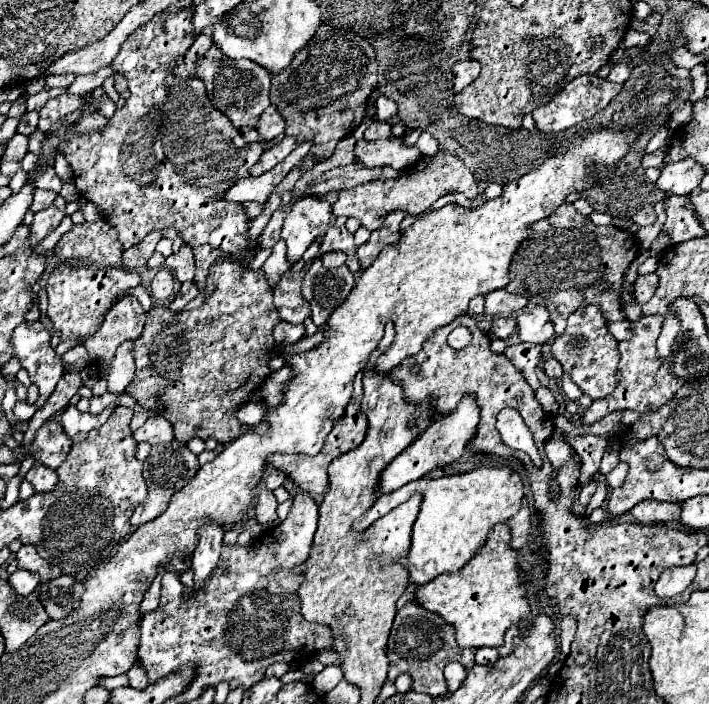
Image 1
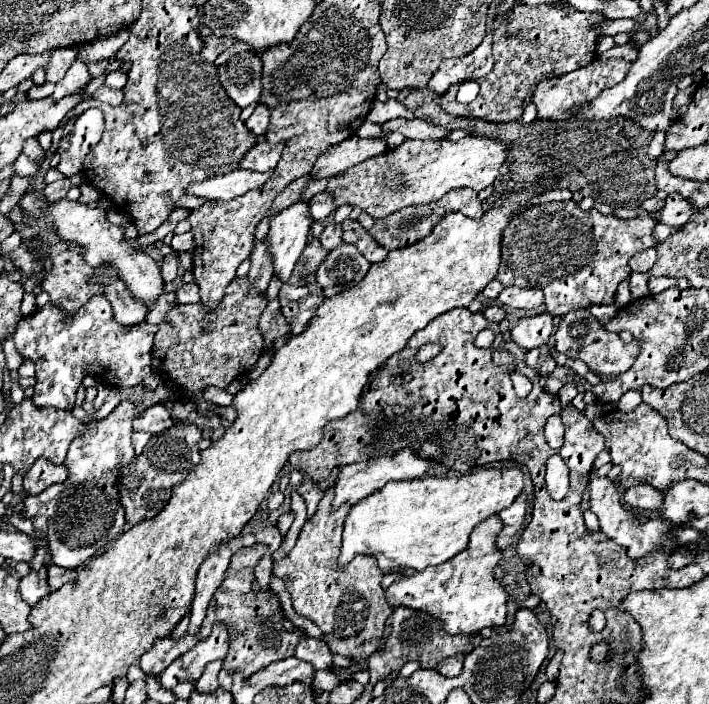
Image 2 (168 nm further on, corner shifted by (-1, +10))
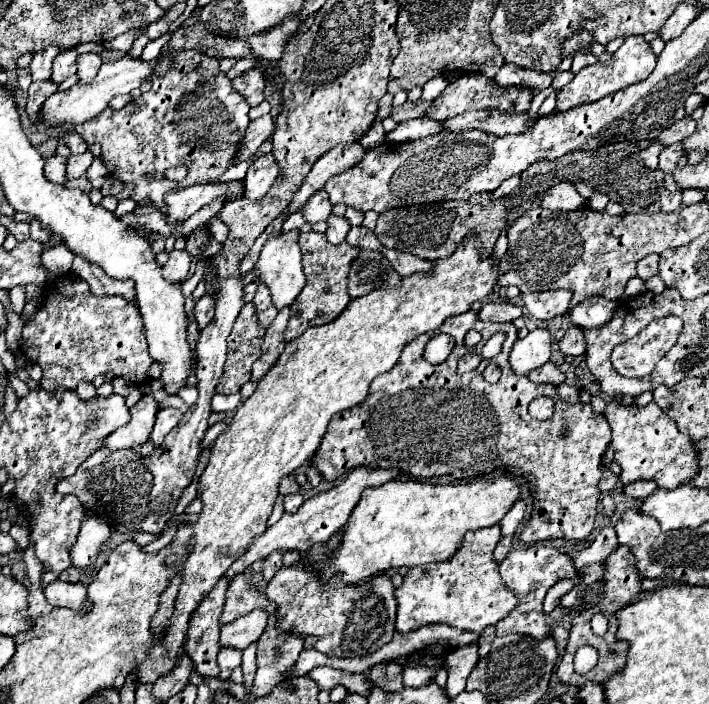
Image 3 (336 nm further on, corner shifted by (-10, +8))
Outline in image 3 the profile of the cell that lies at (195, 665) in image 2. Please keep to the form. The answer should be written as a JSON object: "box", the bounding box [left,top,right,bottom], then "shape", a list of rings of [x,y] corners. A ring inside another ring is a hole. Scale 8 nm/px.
{"box":[220,610,268,650],"shape":[[[252,610],[246,616],[240,616],[238,620],[234,620],[232,624],[226,624],[220,628],[220,648],[236,648],[236,650],[244,650],[248,648],[248,644],[256,642],[260,638],[260,634],[266,628],[266,620],[268,614],[266,610]]]}

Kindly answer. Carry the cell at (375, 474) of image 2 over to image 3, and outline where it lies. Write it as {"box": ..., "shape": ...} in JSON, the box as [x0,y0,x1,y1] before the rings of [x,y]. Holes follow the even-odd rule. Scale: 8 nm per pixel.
{"box":[226,468,404,578],"shape":[[[354,468],[354,470],[352,470],[342,482],[338,482],[334,488],[330,488],[330,490],[326,490],[326,492],[320,492],[320,494],[304,500],[304,504],[300,506],[300,510],[298,510],[296,514],[286,514],[286,512],[284,512],[282,518],[280,518],[274,526],[266,528],[266,532],[264,532],[262,536],[258,536],[258,538],[250,544],[250,548],[232,562],[232,566],[226,570],[226,578],[234,578],[236,574],[242,574],[250,564],[254,564],[254,562],[260,560],[260,558],[266,558],[266,556],[272,554],[274,550],[294,550],[294,548],[296,548],[296,550],[300,550],[300,552],[308,552],[312,546],[326,542],[336,530],[340,530],[340,528],[348,522],[352,510],[354,510],[356,504],[360,502],[360,496],[362,496],[362,492],[364,492],[366,488],[380,488],[382,484],[386,484],[386,482],[390,482],[390,480],[398,480],[400,476],[404,476],[404,472],[400,472],[398,468],[396,468],[396,470]]]}

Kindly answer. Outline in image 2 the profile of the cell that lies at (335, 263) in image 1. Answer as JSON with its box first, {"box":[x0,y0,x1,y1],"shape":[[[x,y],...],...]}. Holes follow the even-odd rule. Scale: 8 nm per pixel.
{"box":[319,222,343,250],"shape":[[[331,222],[331,224],[327,224],[327,226],[325,226],[325,230],[321,232],[319,240],[321,240],[321,244],[323,244],[323,248],[325,248],[325,250],[333,250],[335,246],[339,246],[339,244],[343,242],[343,240],[341,240],[341,236],[343,236],[341,224]]]}

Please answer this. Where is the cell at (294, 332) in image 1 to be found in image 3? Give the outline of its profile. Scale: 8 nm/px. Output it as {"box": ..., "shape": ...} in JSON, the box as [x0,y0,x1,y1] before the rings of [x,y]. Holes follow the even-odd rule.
{"box":[252,308,290,380],"shape":[[[282,308],[278,316],[272,320],[270,328],[266,330],[264,342],[262,342],[262,356],[252,366],[252,380],[260,380],[268,372],[268,368],[278,360],[278,356],[284,352],[284,346],[286,346],[284,330],[288,326],[288,320],[290,320],[290,308]]]}

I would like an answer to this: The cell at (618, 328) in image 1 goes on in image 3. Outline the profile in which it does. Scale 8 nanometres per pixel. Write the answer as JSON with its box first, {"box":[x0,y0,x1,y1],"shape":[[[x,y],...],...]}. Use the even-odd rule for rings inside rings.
{"box":[570,296,616,328],"shape":[[[592,296],[580,302],[570,312],[570,322],[580,328],[600,328],[604,326],[616,312],[616,302],[606,300],[602,296]]]}

